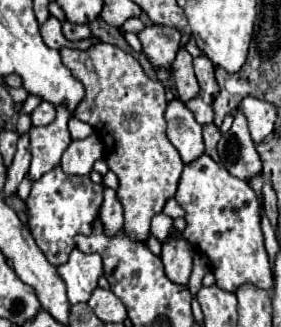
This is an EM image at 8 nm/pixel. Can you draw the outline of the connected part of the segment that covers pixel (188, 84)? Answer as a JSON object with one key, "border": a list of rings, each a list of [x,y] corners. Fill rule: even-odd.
{"border":[[[185,41],[181,43],[177,57],[173,61],[173,83],[175,83],[175,89],[183,103],[187,103],[191,97],[199,95],[199,83],[193,73],[193,57],[185,49]]]}

